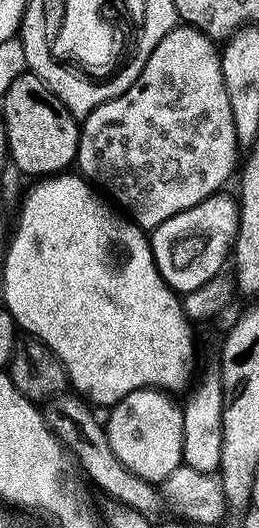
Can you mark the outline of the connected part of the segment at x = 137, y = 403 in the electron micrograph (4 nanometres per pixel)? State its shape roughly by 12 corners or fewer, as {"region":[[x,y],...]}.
{"region":[[157,387],[105,419],[117,461],[161,485],[183,462],[183,408]]}

